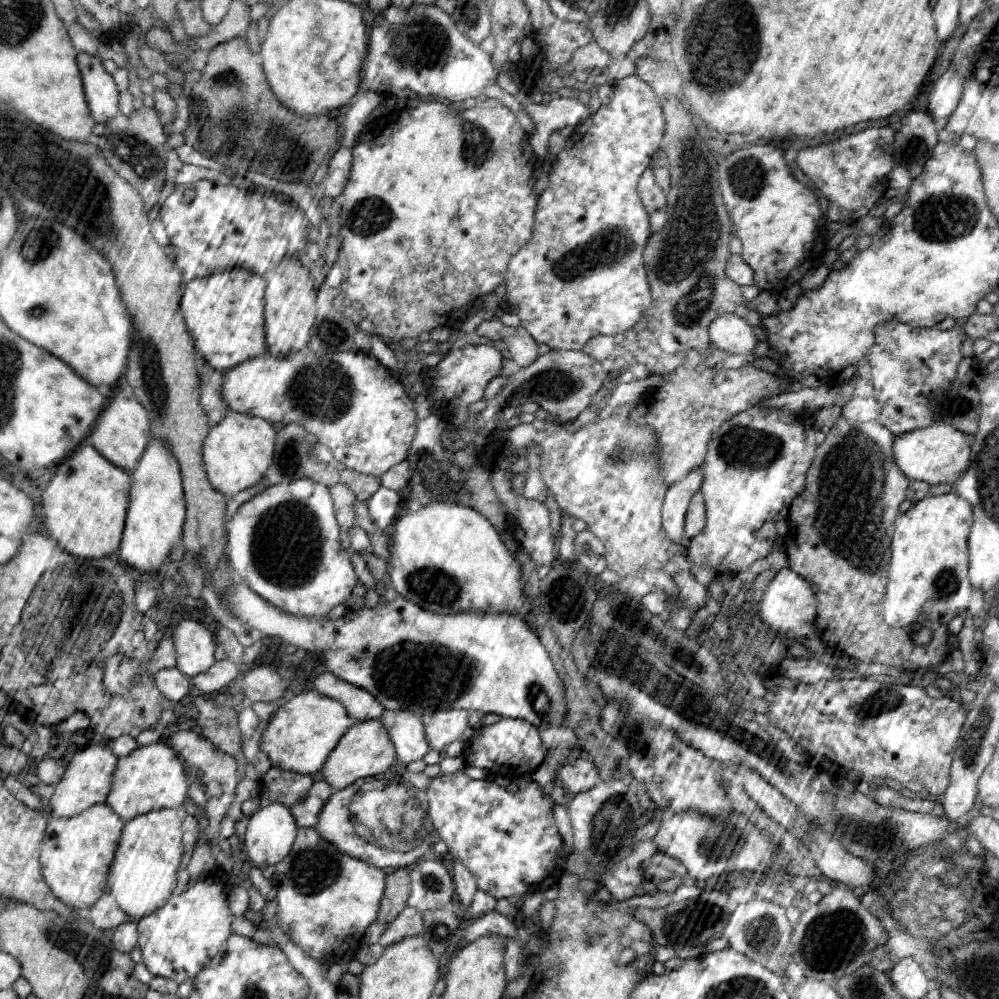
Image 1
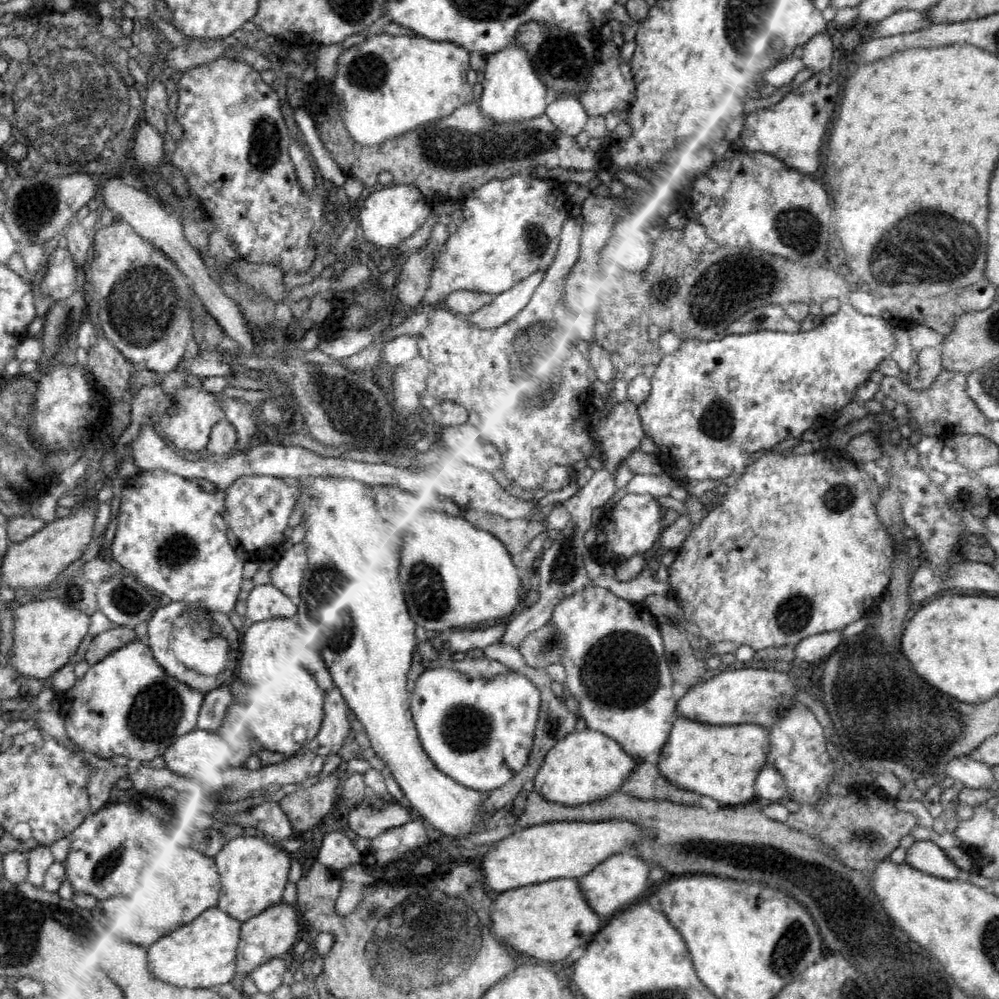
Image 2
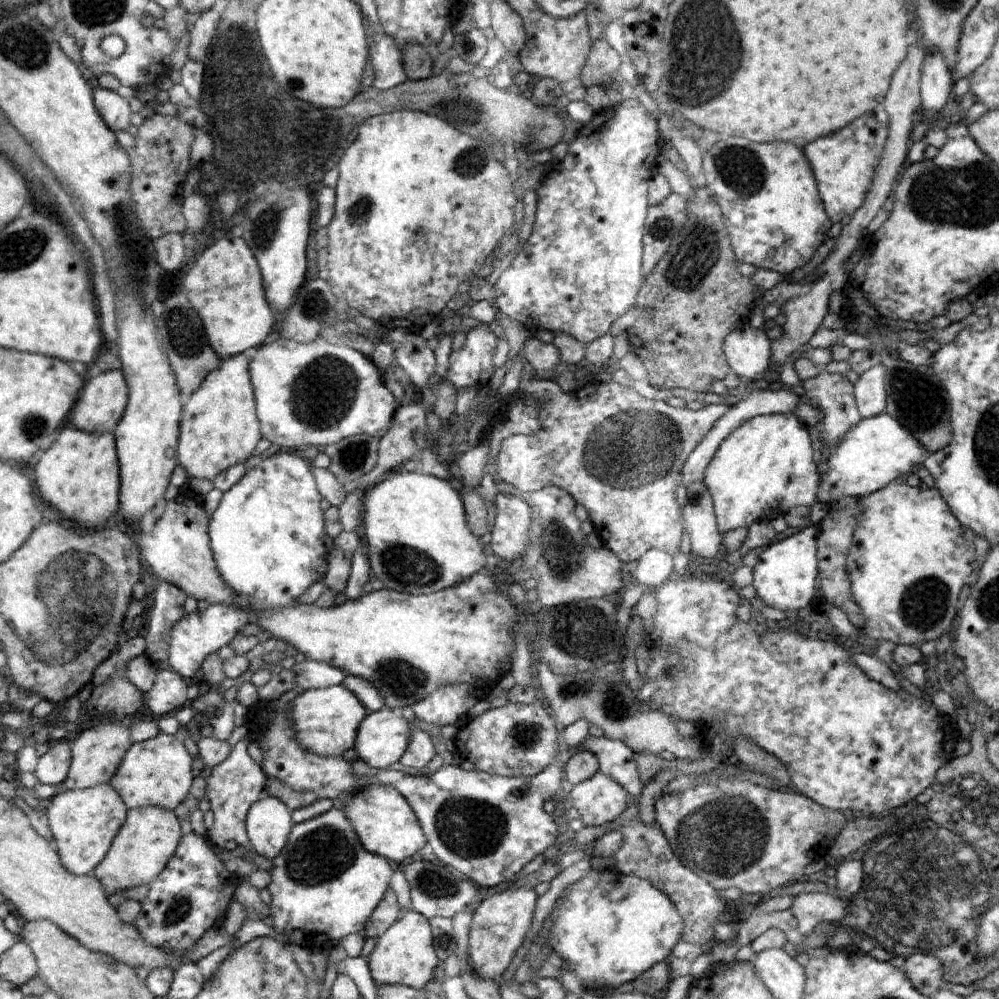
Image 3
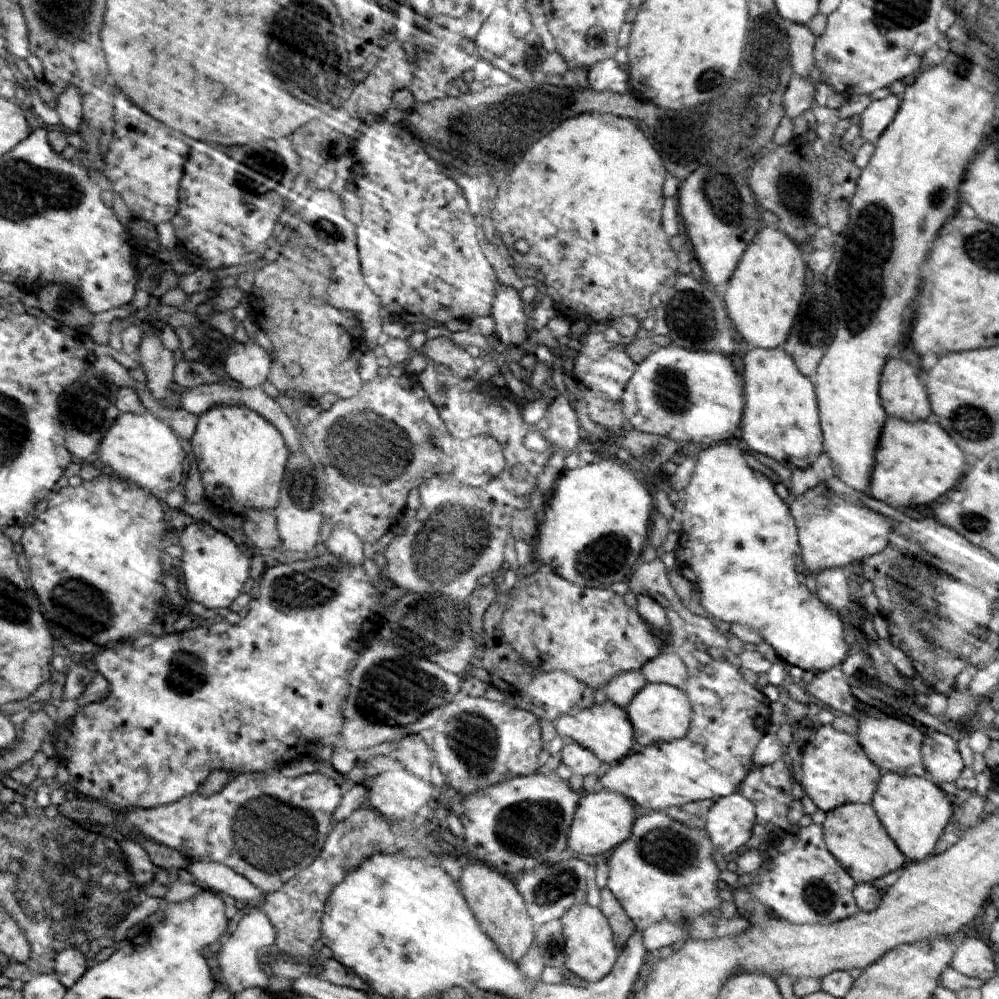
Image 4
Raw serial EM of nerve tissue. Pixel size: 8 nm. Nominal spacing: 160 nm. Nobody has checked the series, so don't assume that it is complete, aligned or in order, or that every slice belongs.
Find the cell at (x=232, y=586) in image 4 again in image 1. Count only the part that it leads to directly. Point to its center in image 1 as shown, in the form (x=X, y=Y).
(x=789, y=608)

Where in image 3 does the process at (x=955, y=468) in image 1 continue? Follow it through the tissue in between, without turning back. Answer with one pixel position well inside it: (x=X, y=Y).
(x=878, y=449)

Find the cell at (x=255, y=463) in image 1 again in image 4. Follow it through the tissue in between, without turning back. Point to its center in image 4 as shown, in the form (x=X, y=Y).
(x=779, y=420)

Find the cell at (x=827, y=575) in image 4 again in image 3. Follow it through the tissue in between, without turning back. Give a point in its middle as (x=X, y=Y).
(x=170, y=602)

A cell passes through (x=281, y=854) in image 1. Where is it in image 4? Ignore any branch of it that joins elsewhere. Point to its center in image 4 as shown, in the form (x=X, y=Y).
(x=729, y=824)

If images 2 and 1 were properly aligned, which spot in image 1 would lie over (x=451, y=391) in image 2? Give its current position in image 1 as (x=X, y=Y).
(x=608, y=540)

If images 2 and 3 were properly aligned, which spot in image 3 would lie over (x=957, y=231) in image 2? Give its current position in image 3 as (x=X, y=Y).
(x=728, y=15)

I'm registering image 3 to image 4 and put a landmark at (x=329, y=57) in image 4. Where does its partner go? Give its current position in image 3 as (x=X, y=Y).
(x=669, y=57)

